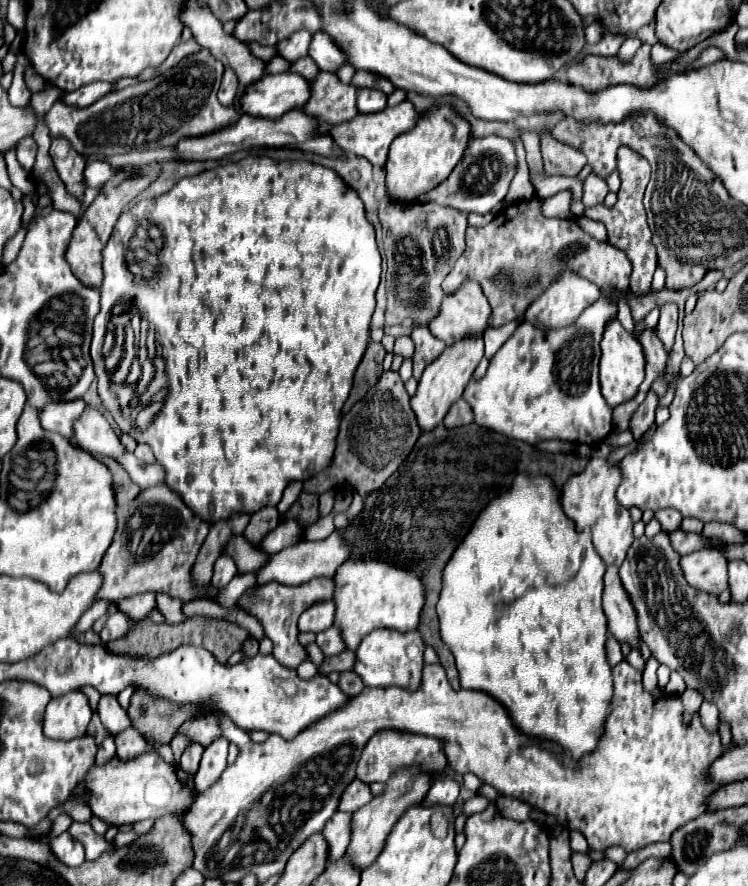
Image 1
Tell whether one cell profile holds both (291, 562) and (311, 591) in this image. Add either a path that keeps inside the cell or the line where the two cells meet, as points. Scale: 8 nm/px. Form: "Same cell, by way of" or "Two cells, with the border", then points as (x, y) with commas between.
Two cells, with the border (258, 586), (269, 584), (270, 582), (275, 581), (281, 582), (282, 584), (293, 586), (309, 582), (310, 580), (319, 577), (333, 579)

